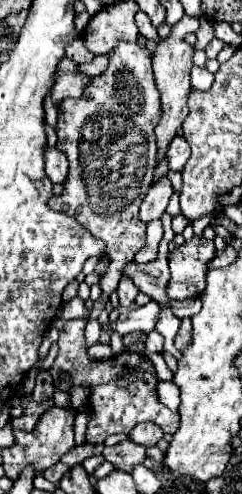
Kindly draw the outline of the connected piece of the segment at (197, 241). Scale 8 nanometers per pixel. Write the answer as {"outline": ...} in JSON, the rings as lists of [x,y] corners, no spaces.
{"outline":[[[192,236],[176,246],[170,254],[170,282],[166,288],[168,298],[186,300],[200,296],[206,288],[206,264],[214,258],[214,242],[202,236]]]}

